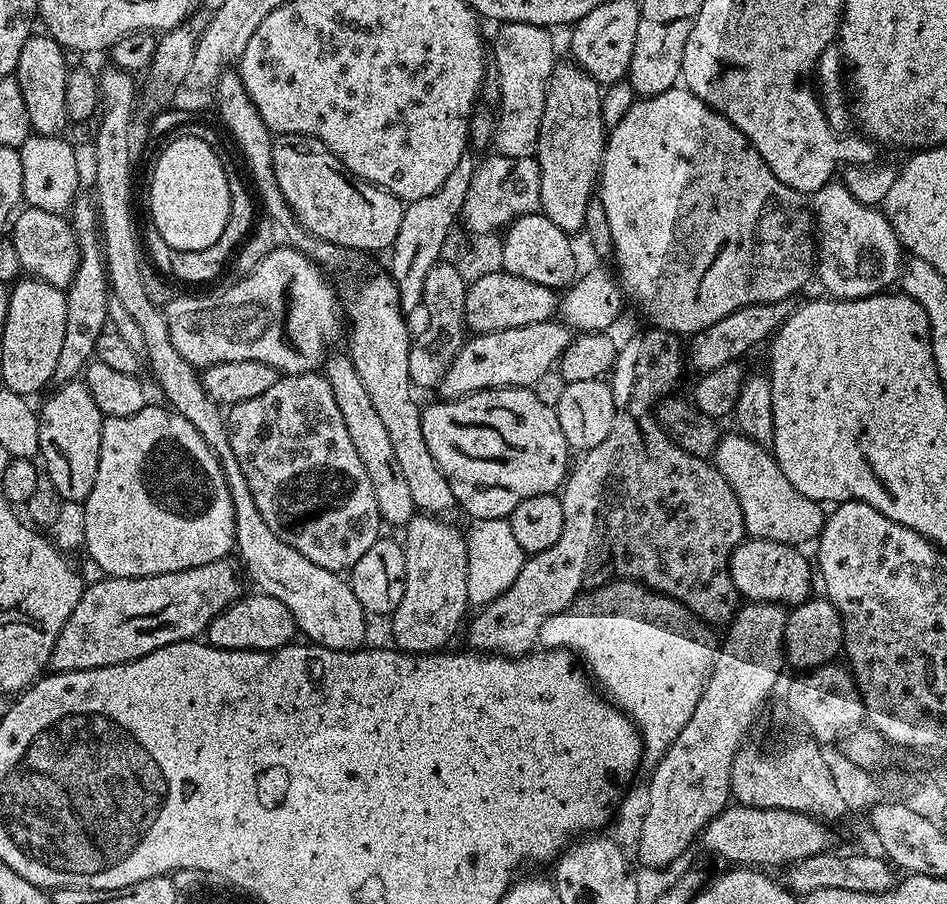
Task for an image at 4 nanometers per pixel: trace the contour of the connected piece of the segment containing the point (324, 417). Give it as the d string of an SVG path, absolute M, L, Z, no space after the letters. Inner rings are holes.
M319 371L303 372L297 376L281 375L272 383L270 390L258 394L258 398L250 398L246 402L231 405L227 409L226 419L230 446L234 450L234 456L238 458L238 466L242 466L242 474L246 474L246 482L250 482L254 506L258 506L266 526L270 526L270 530L274 530L274 534L278 534L282 542L294 546L298 554L306 554L310 562L331 572L343 573L345 570L351 570L358 562L358 558L362 558L362 554L366 554L366 550L370 550L370 546L374 546L374 542L381 539L382 521L378 502L374 498L374 486L370 486L370 474L366 474L366 466L362 466L362 458L358 458L358 450L354 450L354 442L350 442L350 433L346 430L346 422L342 420L342 410L334 400L334 390L330 390L327 378Z

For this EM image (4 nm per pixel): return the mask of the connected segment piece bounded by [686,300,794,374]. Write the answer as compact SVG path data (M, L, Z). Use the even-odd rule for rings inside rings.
M779 300L777 304L755 304L742 310L734 310L734 314L726 314L722 322L714 322L705 332L697 332L691 337L692 345L687 345L686 360L697 368L697 373L713 372L727 364L735 364L747 354L751 348L776 335L781 324L792 315L792 300Z

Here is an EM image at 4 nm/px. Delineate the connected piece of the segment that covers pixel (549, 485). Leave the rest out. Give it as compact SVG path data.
M487 388L472 392L458 400L441 399L421 411L422 438L434 454L434 462L446 474L457 505L477 520L502 520L512 515L518 502L538 494L555 493L563 485L569 471L570 449L553 405L542 402L532 388Z

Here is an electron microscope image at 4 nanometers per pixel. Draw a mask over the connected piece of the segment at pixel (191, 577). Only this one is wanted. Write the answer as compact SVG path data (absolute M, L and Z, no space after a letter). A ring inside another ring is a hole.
M232 558L215 560L206 566L170 571L166 574L105 577L100 579L100 582L89 583L56 639L49 667L55 672L77 672L82 669L127 664L156 649L161 649L162 646L197 639L207 631L210 621L224 612L235 600L239 600L245 591L244 584L240 581L241 569L237 561L233 560Z

